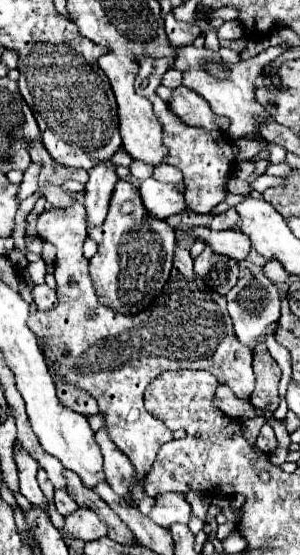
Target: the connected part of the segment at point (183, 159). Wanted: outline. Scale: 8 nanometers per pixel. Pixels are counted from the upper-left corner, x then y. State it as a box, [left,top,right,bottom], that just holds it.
[139,58,235,214]

